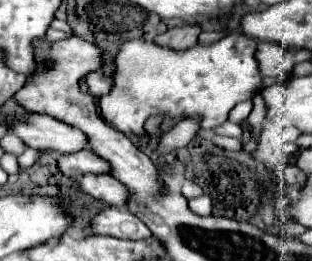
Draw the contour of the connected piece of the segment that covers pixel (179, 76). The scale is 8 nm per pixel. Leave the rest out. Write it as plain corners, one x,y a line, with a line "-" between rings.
229,34
211,46
197,44
185,52
175,52
169,48
161,48
153,42
143,40
127,40
121,46
121,52
115,58
115,74
113,74
113,88
109,94
99,98
99,108
103,106
103,118
123,134
131,134
134,138
142,137
146,132
143,122
153,114
165,114
169,118
189,118
201,116
201,128
213,130
221,126
231,108
253,96
255,88
261,84
261,72
255,60
257,42
253,38
245,38
241,34

